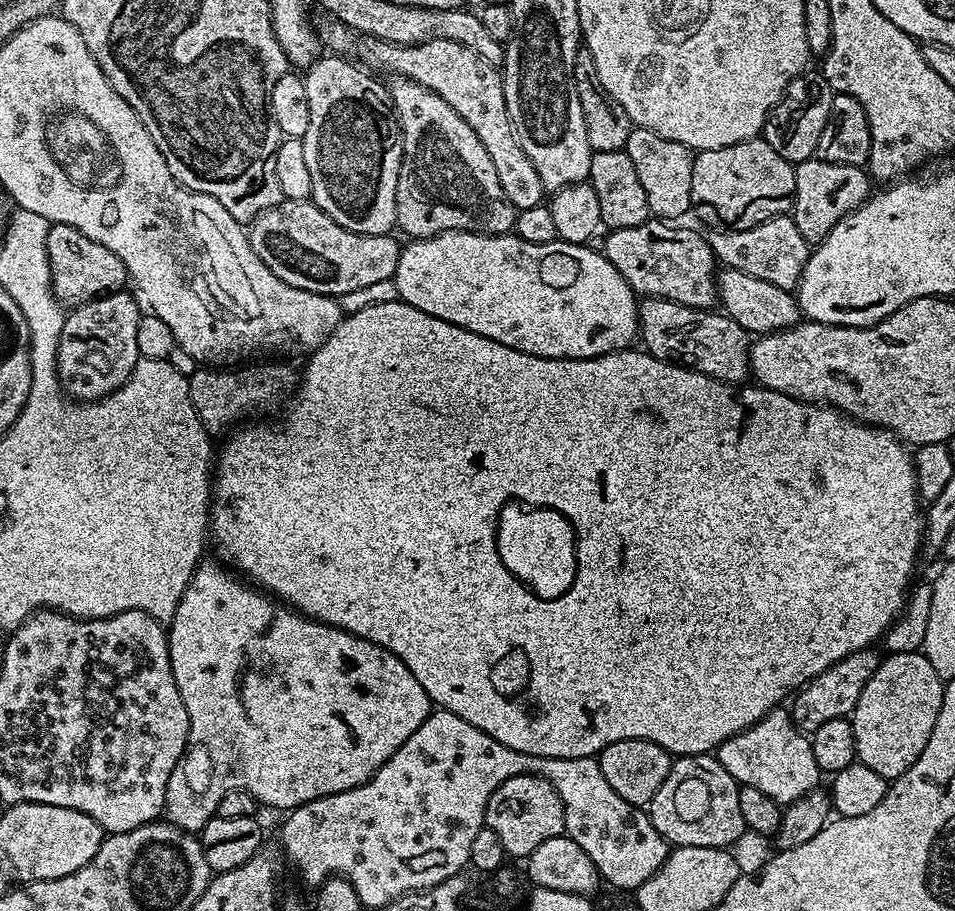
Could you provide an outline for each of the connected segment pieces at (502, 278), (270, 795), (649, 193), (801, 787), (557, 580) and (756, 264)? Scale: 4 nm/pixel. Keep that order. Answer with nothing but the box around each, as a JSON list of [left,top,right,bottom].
[[395,232,640,360],[163,562,434,834],[623,127,694,222],[714,706,822,806],[496,502,577,600],[707,214,810,292]]

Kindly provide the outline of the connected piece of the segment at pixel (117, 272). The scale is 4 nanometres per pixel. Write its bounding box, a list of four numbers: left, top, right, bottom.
[46,225,129,309]

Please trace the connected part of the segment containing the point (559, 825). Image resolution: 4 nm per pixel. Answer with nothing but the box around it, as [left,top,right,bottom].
[484,776,565,858]

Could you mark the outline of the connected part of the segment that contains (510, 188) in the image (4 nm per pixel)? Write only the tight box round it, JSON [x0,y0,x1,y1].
[363,38,546,210]

